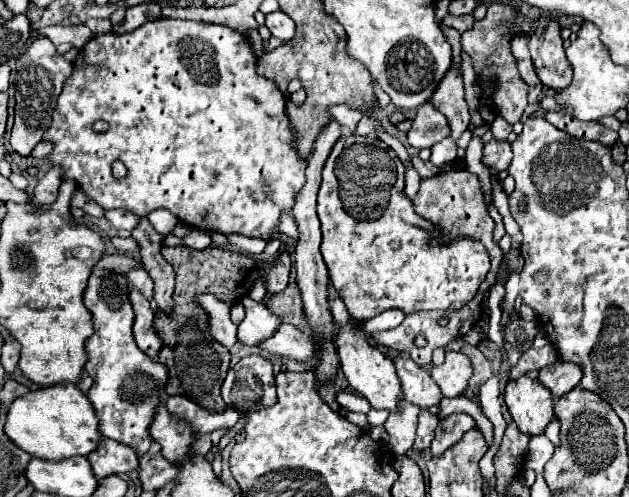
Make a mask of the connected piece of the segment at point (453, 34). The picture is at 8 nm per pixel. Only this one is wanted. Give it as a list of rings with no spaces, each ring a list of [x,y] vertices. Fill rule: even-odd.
[[[438,24],[440,30],[444,30],[444,36],[452,44],[452,66],[448,68],[448,74],[440,80],[440,86],[436,86],[436,94],[432,94],[432,104],[448,118],[450,124],[450,136],[454,140],[460,138],[460,134],[470,124],[470,112],[468,104],[464,100],[464,84],[462,84],[462,56],[460,56],[460,32],[454,28]]]

